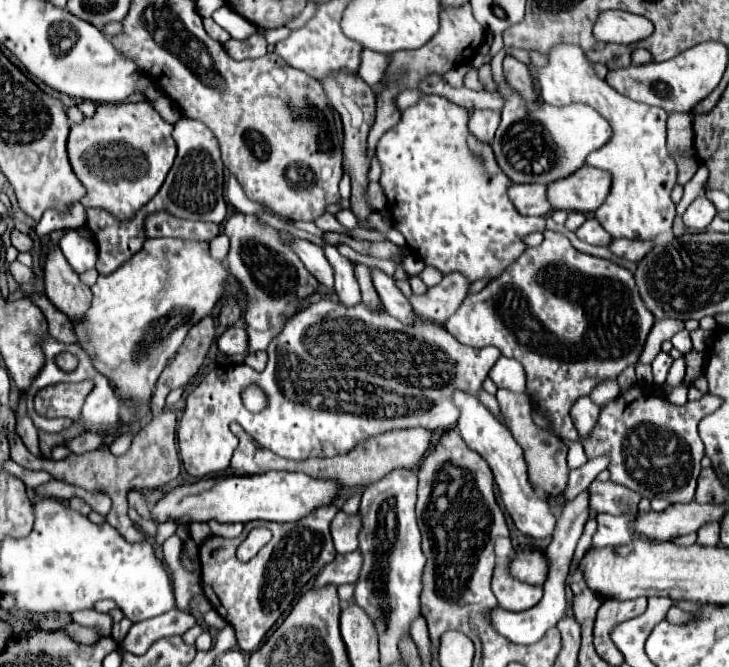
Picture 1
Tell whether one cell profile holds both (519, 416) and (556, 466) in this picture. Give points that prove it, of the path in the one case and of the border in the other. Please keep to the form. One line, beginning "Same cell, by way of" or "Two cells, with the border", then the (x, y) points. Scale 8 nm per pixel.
Same cell, by way of (533, 443)

